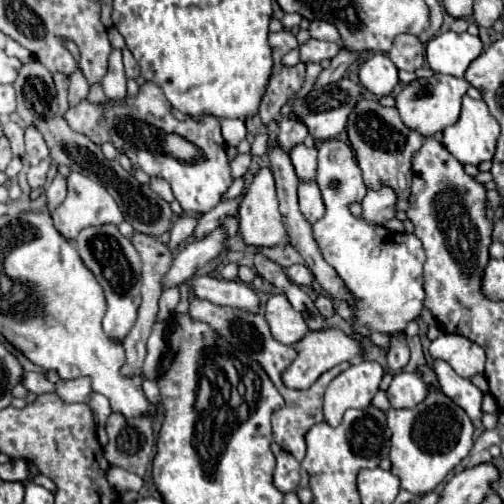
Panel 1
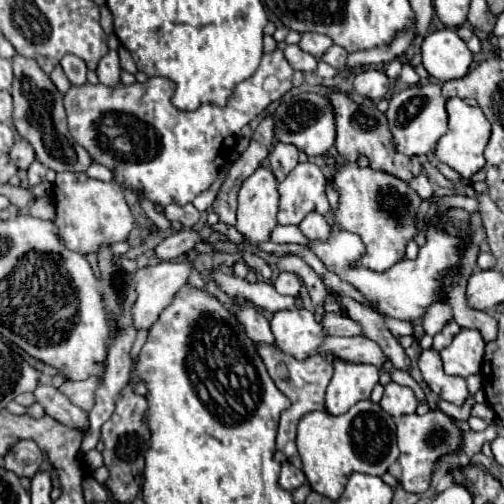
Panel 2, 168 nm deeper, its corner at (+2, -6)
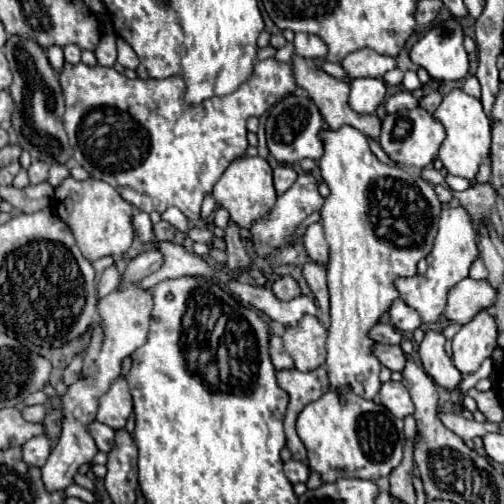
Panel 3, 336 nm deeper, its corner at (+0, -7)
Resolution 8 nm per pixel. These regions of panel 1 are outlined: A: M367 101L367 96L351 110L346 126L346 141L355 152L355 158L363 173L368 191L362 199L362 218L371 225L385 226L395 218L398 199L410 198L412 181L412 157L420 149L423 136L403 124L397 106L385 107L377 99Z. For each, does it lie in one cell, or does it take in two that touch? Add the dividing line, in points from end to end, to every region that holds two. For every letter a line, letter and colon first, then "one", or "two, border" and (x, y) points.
A: two, border (368, 188), (377, 189), (381, 185), (385, 185), (399, 198)

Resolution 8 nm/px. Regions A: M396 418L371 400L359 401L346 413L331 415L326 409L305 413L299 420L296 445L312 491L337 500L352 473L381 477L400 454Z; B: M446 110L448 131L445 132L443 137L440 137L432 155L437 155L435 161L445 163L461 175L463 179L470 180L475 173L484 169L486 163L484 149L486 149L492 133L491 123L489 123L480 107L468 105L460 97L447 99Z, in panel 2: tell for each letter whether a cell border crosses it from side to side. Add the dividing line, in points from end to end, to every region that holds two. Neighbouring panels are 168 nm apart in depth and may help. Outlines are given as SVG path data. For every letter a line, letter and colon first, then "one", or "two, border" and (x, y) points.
A: one
B: one

